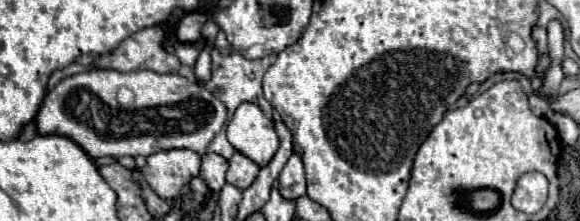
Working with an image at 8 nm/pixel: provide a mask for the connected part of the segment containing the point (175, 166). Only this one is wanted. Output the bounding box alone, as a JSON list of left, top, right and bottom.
[141,149,201,201]

